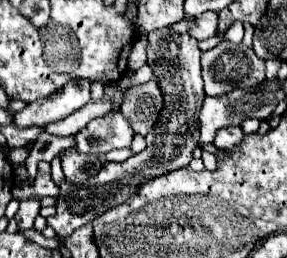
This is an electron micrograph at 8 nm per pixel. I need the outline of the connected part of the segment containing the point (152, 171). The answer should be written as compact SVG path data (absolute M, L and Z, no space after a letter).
M185 18L183 22L173 26L173 32L177 34L175 38L177 54L173 54L171 58L169 54L165 56L161 54L163 50L169 52L169 46L161 46L161 36L157 36L157 30L147 34L147 64L151 66L153 76L157 78L163 94L163 108L159 112L159 118L155 126L149 130L149 134L145 136L147 148L125 162L119 162L119 164L107 162L99 170L99 174L83 182L83 186L73 186L67 180L59 184L59 196L55 204L57 214L47 218L49 226L57 232L59 238L67 238L71 232L89 224L93 218L97 218L97 214L103 214L105 210L125 202L139 188L139 184L155 176L163 176L173 170L179 170L193 160L193 150L199 144L199 106L203 106L205 92L203 92L203 78L201 78L201 64L199 64L201 50L197 48L197 40L187 34L189 20L191 18Z

